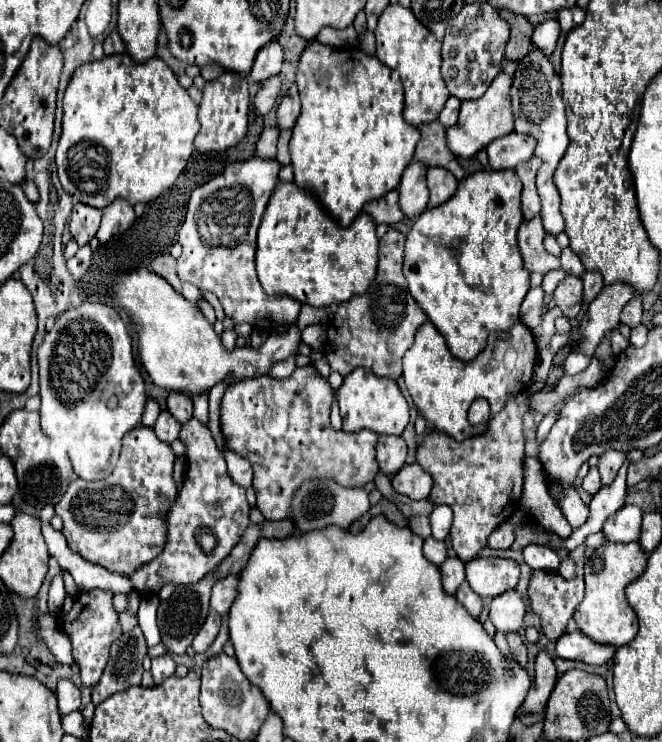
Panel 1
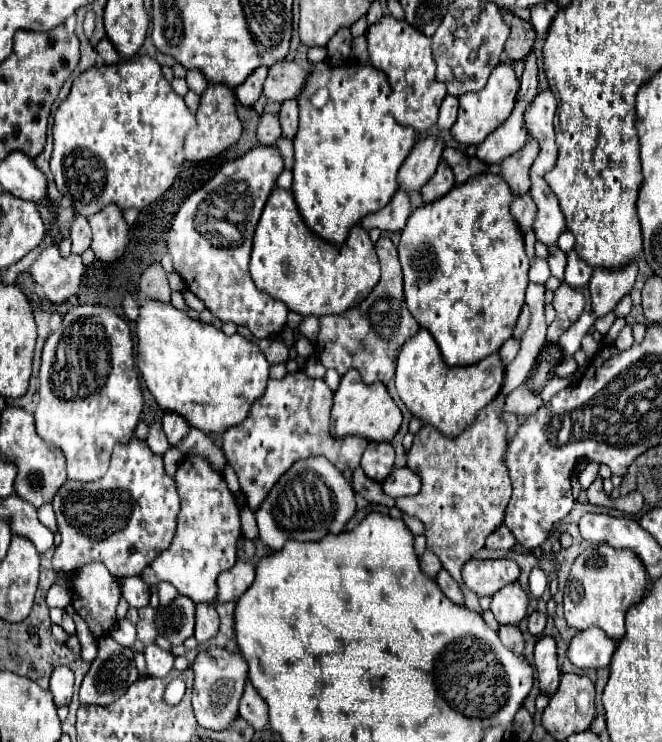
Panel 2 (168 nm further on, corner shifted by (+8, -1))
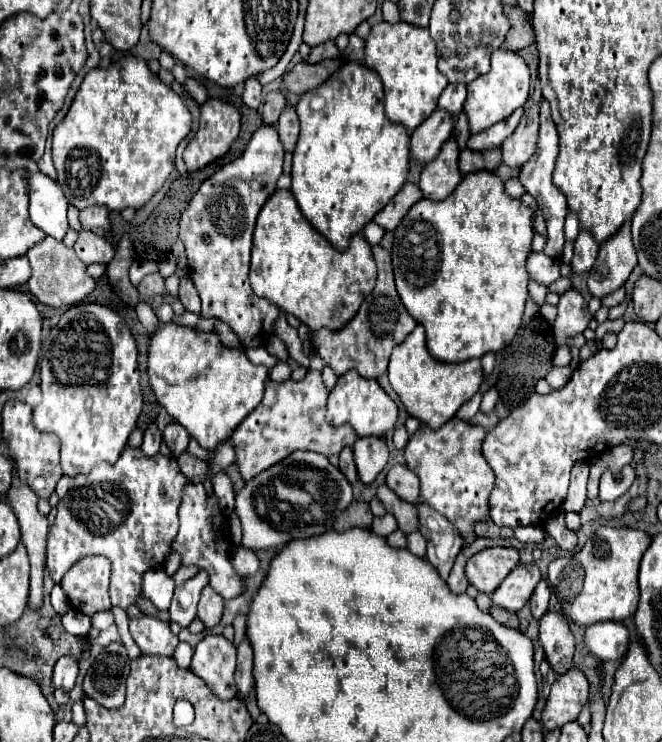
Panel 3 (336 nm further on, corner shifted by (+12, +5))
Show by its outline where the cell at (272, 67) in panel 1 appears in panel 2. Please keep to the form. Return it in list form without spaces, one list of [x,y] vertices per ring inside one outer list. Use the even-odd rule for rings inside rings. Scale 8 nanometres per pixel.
[[[256,68],[256,72],[252,72],[238,88],[236,88],[236,96],[244,106],[252,106],[262,92],[262,84],[266,80],[268,68]]]

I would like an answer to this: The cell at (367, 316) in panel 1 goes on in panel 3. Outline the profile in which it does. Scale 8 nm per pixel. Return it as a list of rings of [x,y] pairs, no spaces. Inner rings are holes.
[[[374,246],[372,252],[378,264],[378,280],[372,294],[364,298],[360,312],[338,332],[312,332],[314,352],[336,372],[336,376],[356,370],[362,378],[380,378],[388,368],[388,358],[394,346],[402,344],[412,328],[416,328],[416,320],[408,314],[408,310],[404,310],[404,304],[396,292],[390,254],[382,246]]]

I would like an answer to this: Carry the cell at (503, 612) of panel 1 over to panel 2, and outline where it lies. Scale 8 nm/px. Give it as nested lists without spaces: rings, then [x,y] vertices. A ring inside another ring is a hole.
[[[518,582],[504,586],[492,596],[490,610],[500,624],[518,624],[528,610],[528,594]]]

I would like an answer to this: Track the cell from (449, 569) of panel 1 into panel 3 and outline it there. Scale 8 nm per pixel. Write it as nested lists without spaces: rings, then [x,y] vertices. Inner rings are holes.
[[[410,532],[410,534],[406,534],[406,540],[408,540],[408,550],[412,552],[412,554],[416,554],[416,556],[426,556],[426,540],[424,540],[424,536],[420,534],[420,532]]]

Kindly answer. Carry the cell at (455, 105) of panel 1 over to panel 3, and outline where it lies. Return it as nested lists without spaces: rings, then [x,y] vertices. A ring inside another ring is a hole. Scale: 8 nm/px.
[[[462,82],[448,84],[446,90],[444,90],[442,96],[440,96],[438,108],[444,108],[444,110],[452,112],[454,116],[458,116],[460,110],[462,110],[462,106],[464,106],[466,96],[468,96],[468,92],[466,92],[466,84],[462,84]]]

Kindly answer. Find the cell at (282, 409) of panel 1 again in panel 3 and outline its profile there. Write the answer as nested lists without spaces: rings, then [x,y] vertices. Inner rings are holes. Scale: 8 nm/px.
[[[310,370],[304,380],[294,382],[268,382],[264,398],[252,414],[236,428],[232,434],[232,444],[236,450],[236,466],[244,480],[258,476],[266,468],[284,460],[296,450],[312,450],[324,456],[340,454],[344,446],[352,446],[356,440],[356,432],[352,426],[330,426],[324,418],[328,390],[322,384],[322,376],[318,370]]]

